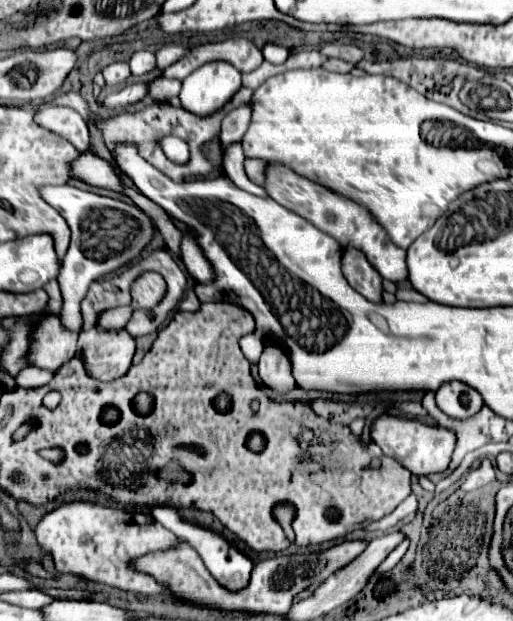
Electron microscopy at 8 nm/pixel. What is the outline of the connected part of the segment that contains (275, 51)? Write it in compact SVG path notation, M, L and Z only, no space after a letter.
M266 44L264 50L262 50L262 54L264 54L264 59L272 62L272 64L284 64L286 58L288 58L288 54L290 54L290 50L284 48L284 46Z

